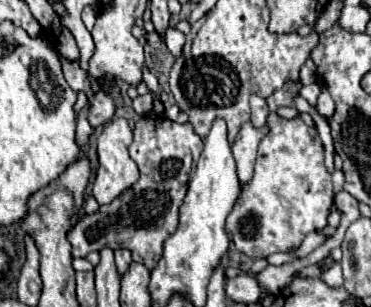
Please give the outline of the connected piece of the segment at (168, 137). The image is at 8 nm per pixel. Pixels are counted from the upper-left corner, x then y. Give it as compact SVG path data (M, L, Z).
M142 117L134 127L134 141L130 145L130 157L140 165L140 179L120 195L118 211L114 199L110 207L102 205L96 213L78 219L68 233L72 257L86 257L90 251L104 247L126 247L132 251L134 261L154 269L162 257L164 239L178 227L178 207L188 189L190 165L194 165L194 153L200 153L202 145L204 141L194 133L190 123L180 125L164 117Z

